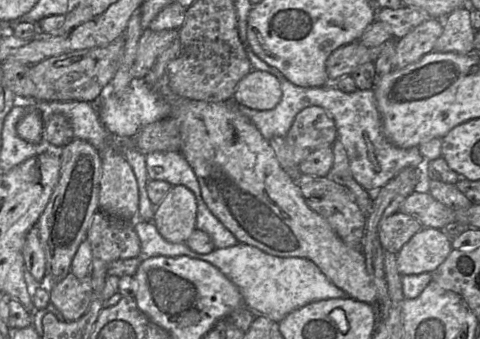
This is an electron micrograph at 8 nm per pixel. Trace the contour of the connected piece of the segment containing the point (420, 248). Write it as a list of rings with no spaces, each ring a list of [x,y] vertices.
[[[423,227],[397,253],[397,269],[403,275],[432,273],[451,252],[444,230]]]

